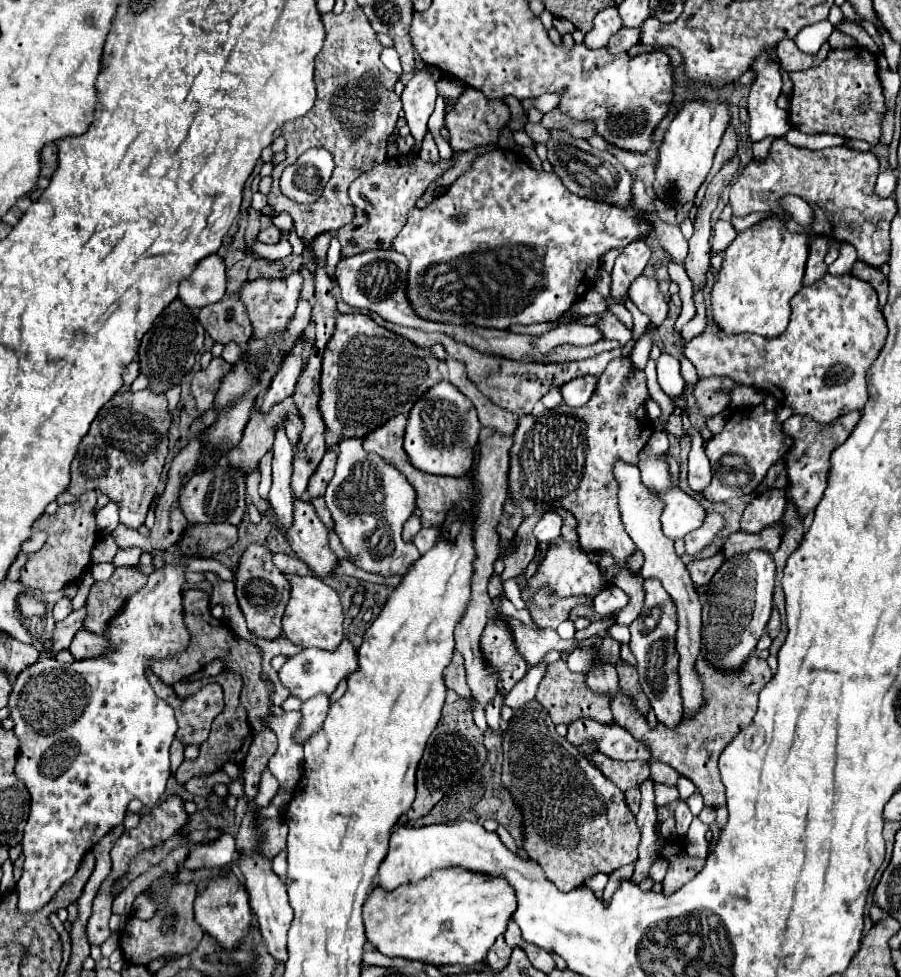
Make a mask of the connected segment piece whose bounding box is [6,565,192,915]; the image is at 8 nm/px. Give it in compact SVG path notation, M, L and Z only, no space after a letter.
M164 565L162 569L156 569L150 577L148 583L136 591L134 595L130 595L124 601L124 607L112 617L112 621L108 621L108 627L104 631L104 639L108 641L110 649L108 653L102 653L98 657L92 659L76 659L72 663L60 663L56 657L42 657L38 659L34 665L28 665L14 681L14 687L10 691L8 697L8 711L10 711L10 719L14 719L14 735L20 741L20 753L16 759L16 767L14 767L14 775L28 787L30 793L30 815L26 821L26 829L24 829L24 839L22 839L22 853L24 853L24 867L22 867L22 877L16 885L16 893L18 893L18 909L22 913L36 913L40 911L44 905L48 905L48 901L52 899L52 893L56 893L70 877L74 877L74 873L78 871L84 855L88 851L92 851L92 847L104 837L108 835L116 825L122 825L128 803L132 799L140 799L144 805L152 807L158 803L158 799L162 797L164 789L166 789L166 781L170 777L170 745L176 737L176 719L172 713L172 707L162 701L160 697L156 697L156 693L152 691L152 685L146 677L146 671L150 671L152 661L164 661L164 659L172 659L176 655L180 655L182 651L188 649L190 645L190 631L184 623L184 605L182 605L182 585L184 585L184 569L182 567L174 567L174 565Z

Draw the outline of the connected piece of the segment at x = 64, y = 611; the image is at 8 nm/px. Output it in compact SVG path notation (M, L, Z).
M60 599L60 601L54 605L54 619L56 619L56 621L62 621L62 619L66 619L70 613L72 613L70 599Z

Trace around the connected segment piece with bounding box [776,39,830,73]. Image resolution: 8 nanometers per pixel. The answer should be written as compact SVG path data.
M784 39L784 41L780 41L776 45L776 55L778 55L780 65L782 65L782 69L786 73L804 71L804 69L810 69L810 67L818 67L826 59L828 51L830 51L830 45L828 43L824 43L816 55L802 53L792 39Z

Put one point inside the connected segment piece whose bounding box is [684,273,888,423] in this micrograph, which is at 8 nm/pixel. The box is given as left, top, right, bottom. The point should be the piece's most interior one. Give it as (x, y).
(818, 366)

